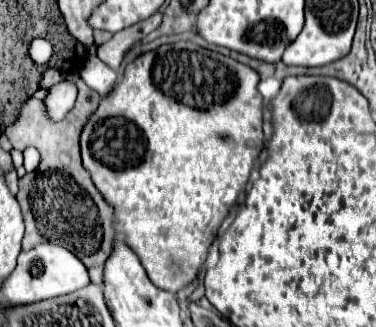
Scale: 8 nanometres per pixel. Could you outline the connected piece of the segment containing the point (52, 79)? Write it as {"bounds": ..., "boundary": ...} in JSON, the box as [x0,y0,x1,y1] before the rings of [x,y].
{"bounds":[39,67,65,89],"boundary":[[[53,67],[45,69],[43,75],[41,75],[41,81],[39,81],[39,89],[51,89],[53,85],[57,85],[59,81],[65,79],[65,73],[63,71],[57,71]]]}

